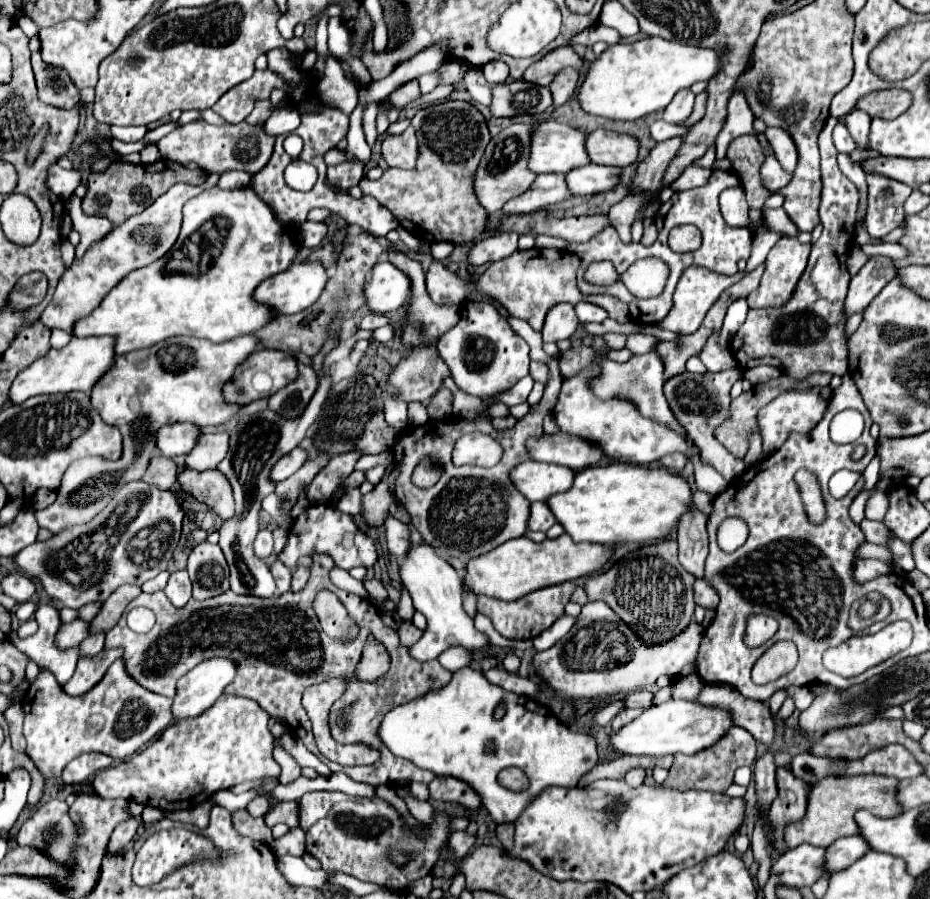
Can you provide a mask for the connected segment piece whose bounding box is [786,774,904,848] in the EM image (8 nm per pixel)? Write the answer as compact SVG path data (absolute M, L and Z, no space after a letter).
M880 774L844 776L844 778L830 778L828 782L820 782L820 786L812 788L806 816L798 824L788 826L786 846L796 848L800 844L812 844L812 846L828 848L838 838L860 834L860 828L854 820L854 812L860 808L870 810L872 814L882 818L900 816L904 808L896 800L896 792L898 792L898 780L892 776L880 776Z

